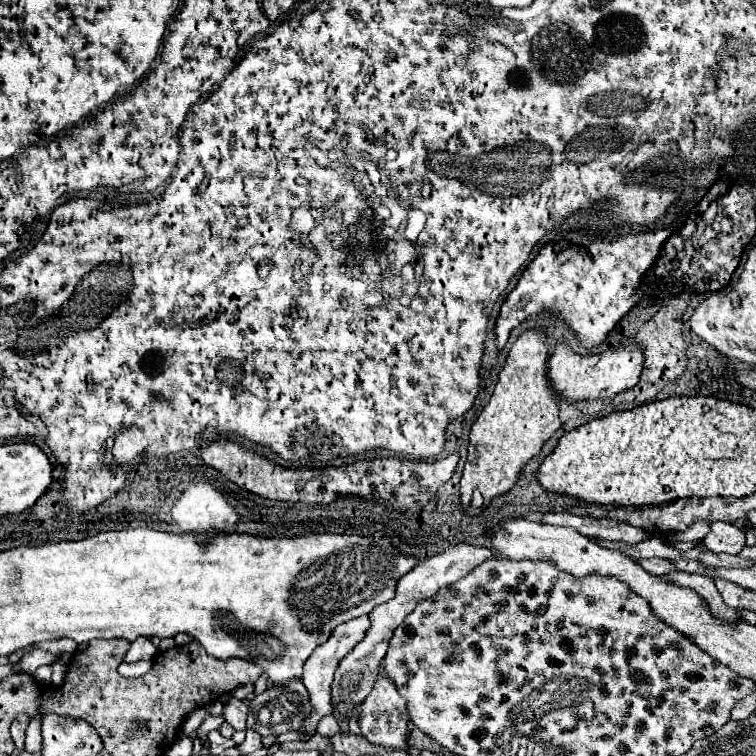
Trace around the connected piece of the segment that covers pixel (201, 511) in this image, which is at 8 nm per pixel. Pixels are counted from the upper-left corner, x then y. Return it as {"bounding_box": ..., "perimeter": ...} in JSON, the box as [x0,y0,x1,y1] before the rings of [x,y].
{"bounding_box":[172,483,240,533],"perimeter":[[[194,483],[174,503],[172,519],[186,533],[228,533],[240,521],[240,515],[222,491],[210,483]]]}

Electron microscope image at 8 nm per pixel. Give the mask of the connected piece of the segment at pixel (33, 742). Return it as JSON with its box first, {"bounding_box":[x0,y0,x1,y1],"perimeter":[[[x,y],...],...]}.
{"bounding_box":[26,715,42,751],"perimeter":[[[36,715],[32,721],[30,721],[30,725],[28,725],[28,729],[26,729],[26,751],[40,751],[42,749],[42,735],[40,735],[40,723],[42,721],[42,717],[40,715]]]}

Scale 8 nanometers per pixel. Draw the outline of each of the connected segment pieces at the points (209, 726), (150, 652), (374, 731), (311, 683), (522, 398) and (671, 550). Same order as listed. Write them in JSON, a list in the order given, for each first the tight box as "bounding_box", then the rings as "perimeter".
[{"bounding_box":[197,716,224,745],"perimeter":[[[208,716],[202,723],[202,725],[199,727],[199,729],[197,730],[197,737],[202,741],[203,745],[205,744],[206,740],[207,740],[207,736],[208,733],[211,730],[214,729],[219,729],[220,725],[222,725],[222,723],[224,723],[224,718],[222,716],[217,716],[217,717],[213,717],[213,716]]]},{"bounding_box":[124,639,156,663],"perimeter":[[[136,639],[130,643],[130,649],[124,655],[126,663],[134,663],[134,661],[152,661],[152,657],[156,655],[156,647],[150,643],[150,639]]]},{"bounding_box":[356,675,408,751],"perimeter":[[[378,675],[376,679],[376,685],[372,689],[372,693],[366,697],[366,701],[360,705],[360,709],[356,711],[356,715],[360,715],[360,729],[362,729],[362,735],[374,743],[374,745],[382,745],[382,747],[390,747],[390,749],[396,749],[396,751],[408,751],[408,743],[406,743],[406,737],[408,737],[408,715],[406,715],[406,701],[404,697],[398,695],[394,683],[390,677],[386,675]]]},{"bounding_box":[298,615,370,735],"perimeter":[[[368,615],[338,625],[338,627],[332,631],[330,639],[328,639],[326,643],[322,643],[320,647],[316,647],[316,651],[314,651],[314,653],[310,655],[310,659],[304,663],[302,683],[304,683],[304,687],[308,689],[308,697],[310,697],[310,705],[312,705],[312,715],[308,715],[308,717],[304,719],[304,723],[302,723],[300,729],[298,729],[300,733],[304,733],[304,735],[314,735],[320,719],[332,713],[332,705],[330,705],[330,683],[332,683],[332,679],[334,679],[336,665],[338,665],[338,661],[340,661],[348,651],[352,651],[352,649],[356,647],[356,643],[362,641],[362,637],[364,637],[364,633],[366,633],[368,627],[370,627]]]},{"bounding_box":[460,329,562,515],"perimeter":[[[528,329],[512,345],[492,397],[470,429],[470,445],[462,471],[460,495],[462,505],[468,507],[473,491],[478,487],[484,504],[478,510],[466,509],[467,515],[478,515],[477,511],[480,513],[485,509],[496,495],[510,491],[522,465],[538,455],[544,441],[548,441],[562,427],[562,419],[558,417],[558,395],[550,391],[550,379],[546,379],[548,359],[548,335],[544,329]]]},{"bounding_box":[596,537,702,561],"perimeter":[[[650,537],[638,545],[628,545],[628,543],[612,543],[612,541],[600,541],[596,539],[598,545],[606,547],[606,549],[614,549],[614,551],[620,551],[632,559],[648,559],[648,557],[660,557],[660,559],[670,559],[670,561],[676,561],[676,559],[696,559],[702,555],[702,549],[700,547],[694,547],[690,551],[680,551],[676,549],[674,545],[668,545],[668,543],[662,543],[662,539],[658,537]]]}]

